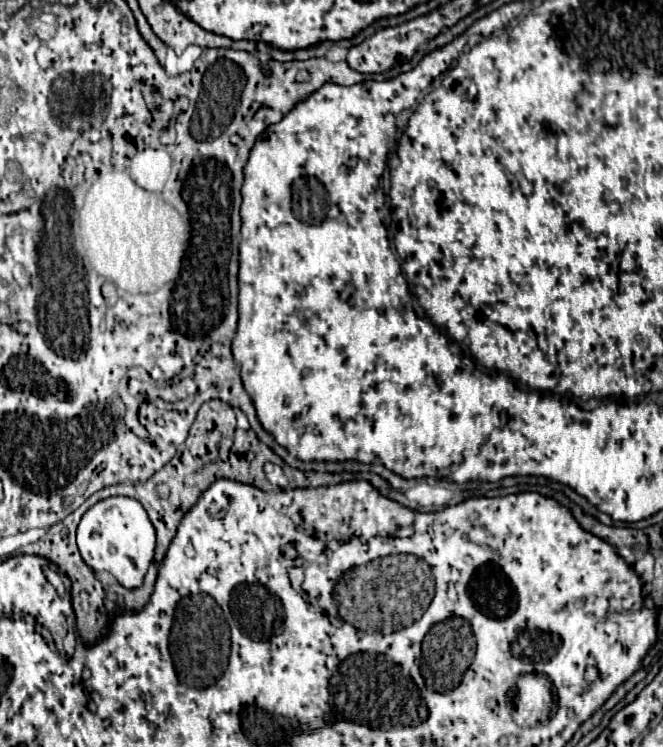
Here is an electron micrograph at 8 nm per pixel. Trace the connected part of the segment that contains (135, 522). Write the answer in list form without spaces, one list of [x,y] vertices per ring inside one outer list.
[[[108,497],[98,501],[82,517],[78,525],[76,542],[85,563],[94,571],[110,571],[124,587],[136,587],[152,561],[156,535],[144,507],[130,497]]]

